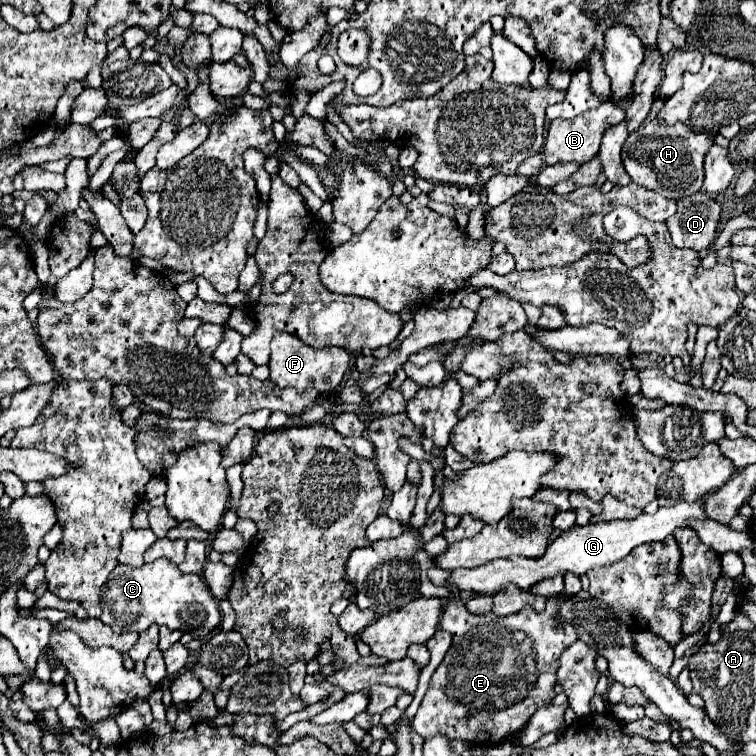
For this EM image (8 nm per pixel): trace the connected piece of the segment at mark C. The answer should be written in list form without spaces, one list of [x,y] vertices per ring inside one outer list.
[[[159,558],[151,564],[143,564],[141,568],[117,564],[101,588],[101,608],[101,620],[117,634],[143,632],[151,622],[155,622],[173,630],[191,632],[193,638],[205,638],[219,628],[221,622],[219,600],[213,598],[201,576],[181,574],[177,564],[169,562],[169,558]]]

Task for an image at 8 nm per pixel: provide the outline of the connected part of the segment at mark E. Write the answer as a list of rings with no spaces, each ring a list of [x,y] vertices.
[[[437,566],[429,568],[429,578],[437,584],[437,586],[447,586],[451,590],[451,596],[447,598],[443,616],[441,616],[441,628],[451,632],[453,642],[449,652],[445,654],[443,662],[439,664],[439,668],[435,670],[429,690],[411,722],[413,730],[423,736],[423,738],[431,738],[435,734],[445,734],[447,738],[459,738],[465,742],[485,742],[485,744],[497,744],[501,740],[505,740],[507,736],[517,734],[527,722],[529,718],[539,710],[539,708],[547,708],[555,696],[555,670],[557,670],[557,660],[561,656],[561,652],[573,644],[577,640],[577,632],[571,624],[567,624],[561,616],[559,616],[559,598],[549,598],[547,606],[543,612],[535,612],[533,608],[523,608],[517,614],[511,616],[495,616],[495,614],[485,614],[485,616],[475,616],[471,612],[467,612],[463,600],[461,600],[461,592],[457,588],[453,588],[453,584],[449,584],[451,572],[449,570],[441,570]]]

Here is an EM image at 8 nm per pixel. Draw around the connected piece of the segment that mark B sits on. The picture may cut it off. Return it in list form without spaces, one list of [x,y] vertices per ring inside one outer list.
[[[601,102],[599,108],[593,108],[593,110],[587,110],[585,114],[579,114],[571,120],[553,120],[549,130],[547,130],[547,138],[545,138],[545,144],[543,144],[543,160],[545,164],[557,164],[557,162],[575,162],[575,164],[583,164],[587,160],[591,160],[597,150],[599,150],[599,144],[601,144],[601,136],[603,132],[621,122],[625,118],[625,112],[617,106],[617,104],[611,104],[611,102]]]

